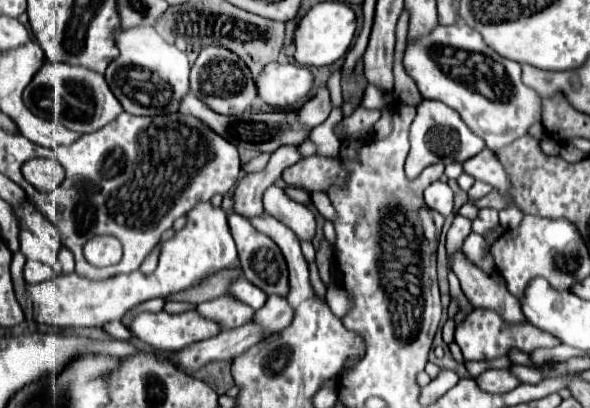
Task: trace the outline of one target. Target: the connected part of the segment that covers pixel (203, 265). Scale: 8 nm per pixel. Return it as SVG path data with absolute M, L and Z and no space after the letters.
M200 203L190 211L186 227L170 241L162 243L160 263L154 273L144 275L142 271L132 271L104 281L90 281L76 271L62 271L44 283L26 285L26 291L32 301L36 323L46 323L52 327L102 327L104 323L122 319L126 311L148 299L166 297L166 293L178 293L196 287L206 275L228 269L234 265L234 261L238 261L238 253L228 229L226 213L212 207L210 203Z

